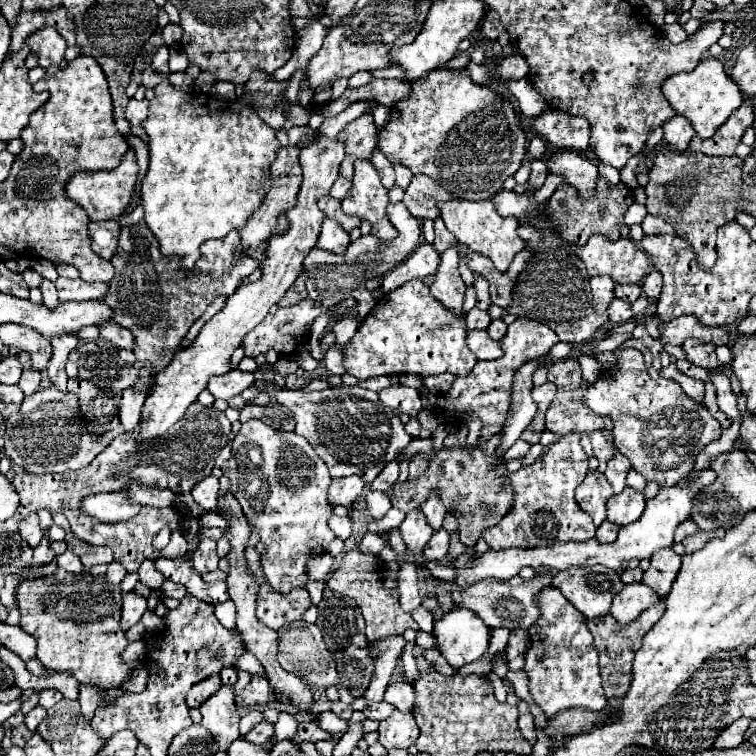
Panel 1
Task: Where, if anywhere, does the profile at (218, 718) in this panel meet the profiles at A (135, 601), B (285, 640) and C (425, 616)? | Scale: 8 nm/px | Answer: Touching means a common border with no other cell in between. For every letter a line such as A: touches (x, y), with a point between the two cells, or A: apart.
A: apart
B: apart
C: apart

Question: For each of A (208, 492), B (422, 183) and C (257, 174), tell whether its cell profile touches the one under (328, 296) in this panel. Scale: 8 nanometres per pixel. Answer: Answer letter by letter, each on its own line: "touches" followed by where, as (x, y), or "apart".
A: apart
B: touches (410, 213)
C: apart

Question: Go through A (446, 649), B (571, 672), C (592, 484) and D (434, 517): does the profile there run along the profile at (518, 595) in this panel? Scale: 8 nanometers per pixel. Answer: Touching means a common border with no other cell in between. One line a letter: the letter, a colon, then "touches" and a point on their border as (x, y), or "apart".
A: touches (475, 614)
B: touches (537, 605)
C: apart
D: apart

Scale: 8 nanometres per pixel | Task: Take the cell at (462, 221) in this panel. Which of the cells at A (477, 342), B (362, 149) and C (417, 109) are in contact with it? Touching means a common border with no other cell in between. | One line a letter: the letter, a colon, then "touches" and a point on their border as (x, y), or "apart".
A: apart
B: apart
C: touches (473, 200)

